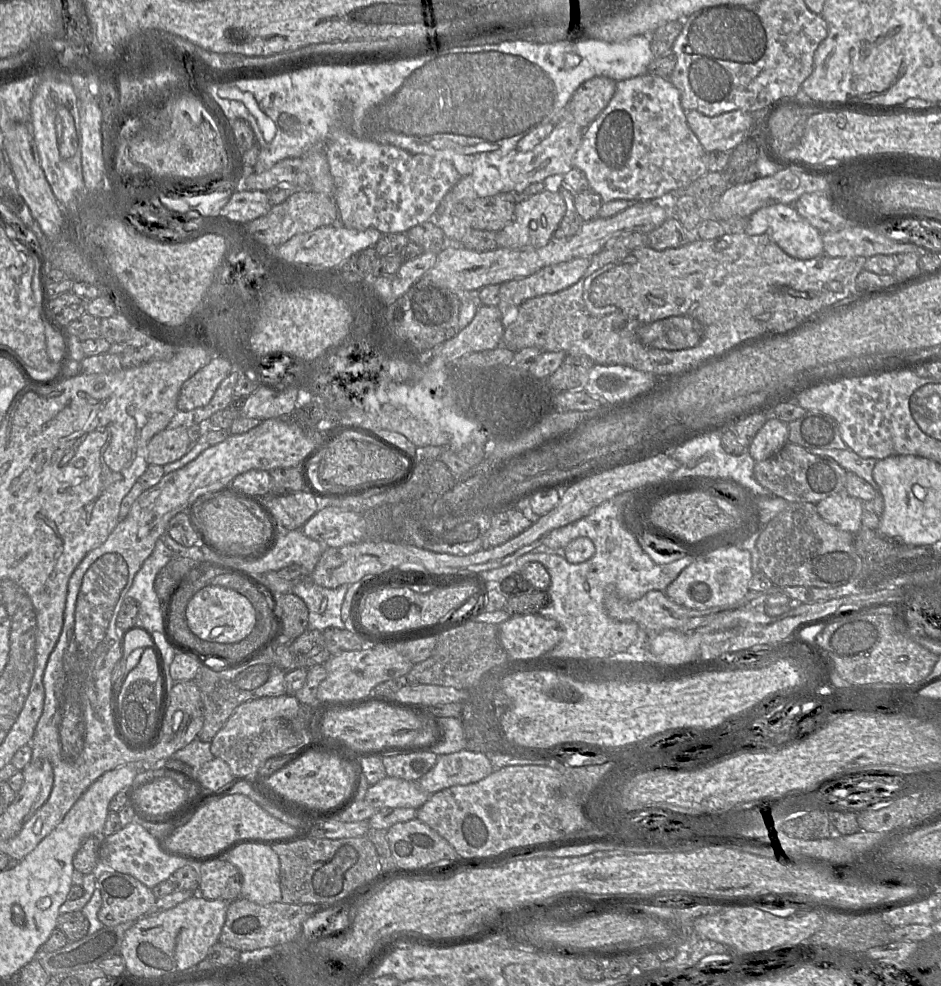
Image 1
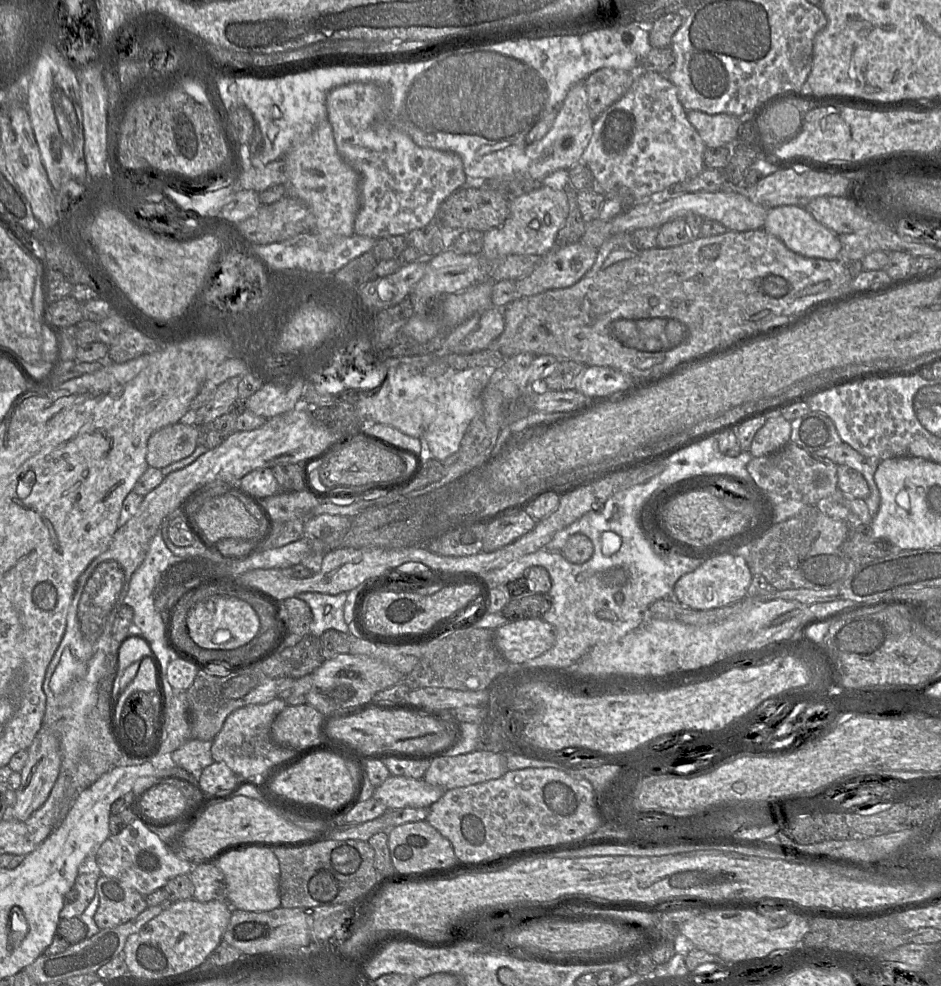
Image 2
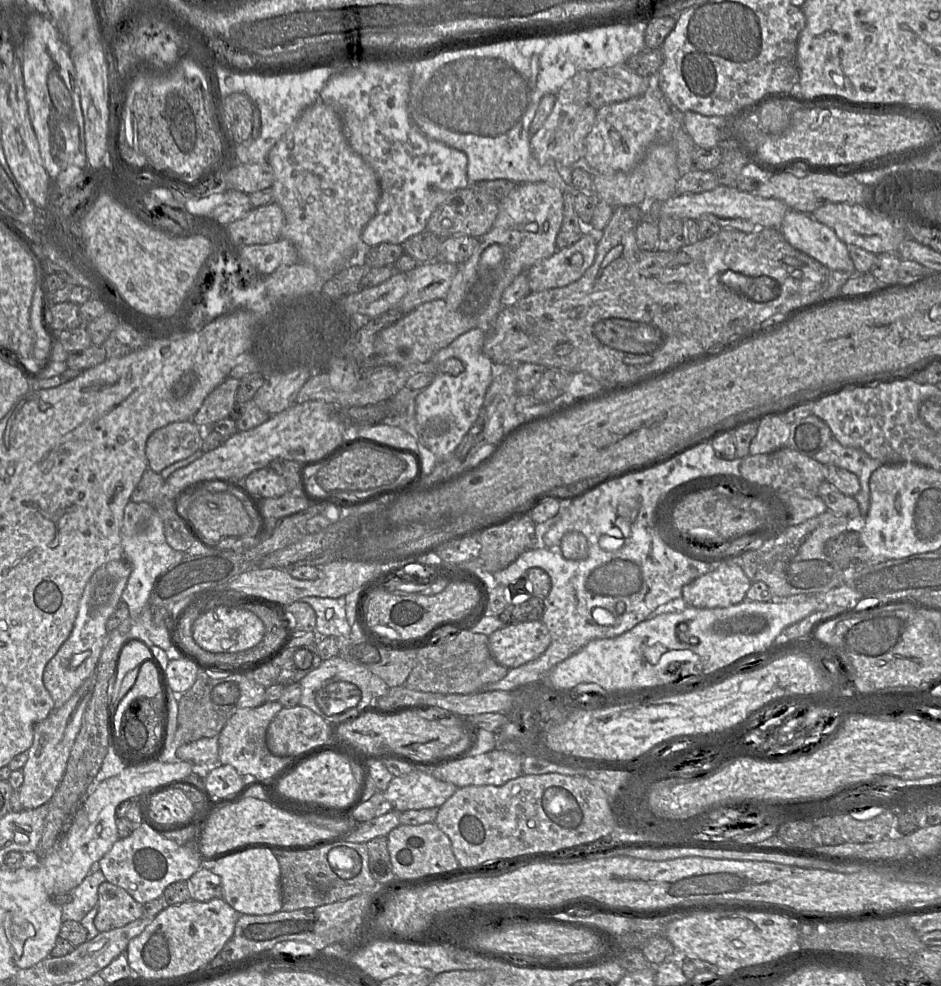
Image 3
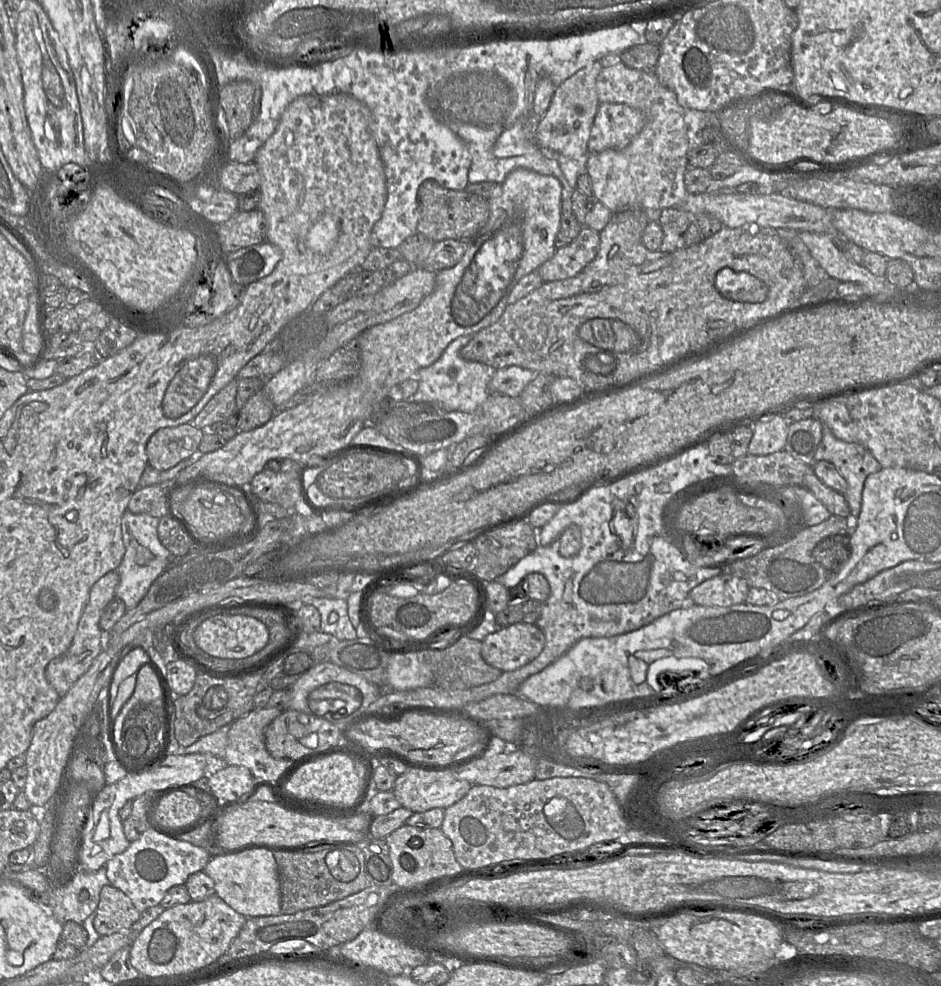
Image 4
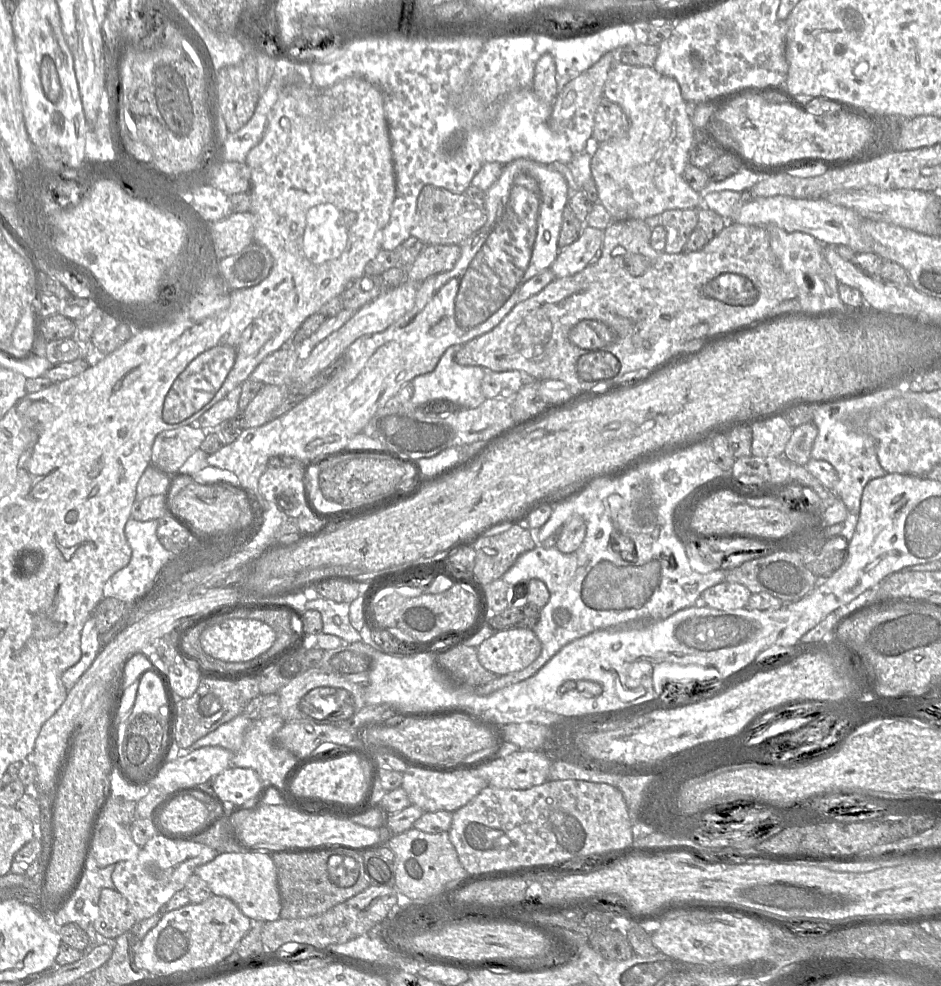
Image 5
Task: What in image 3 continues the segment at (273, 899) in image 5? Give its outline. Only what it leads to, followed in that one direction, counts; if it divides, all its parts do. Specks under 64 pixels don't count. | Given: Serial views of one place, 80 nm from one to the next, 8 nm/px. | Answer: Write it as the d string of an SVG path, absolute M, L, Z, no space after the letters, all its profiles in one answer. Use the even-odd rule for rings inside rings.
M253 848L244 852L204 861L222 880L222 898L241 914L264 915L282 911L281 870L269 849Z

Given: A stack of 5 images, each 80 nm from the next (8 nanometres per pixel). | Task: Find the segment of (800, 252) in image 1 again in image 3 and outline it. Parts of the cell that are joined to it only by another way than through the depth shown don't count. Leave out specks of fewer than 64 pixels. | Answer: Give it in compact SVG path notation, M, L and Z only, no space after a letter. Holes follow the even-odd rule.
M790 209L779 227L785 239L831 271L856 273L848 246L833 229L810 214Z

